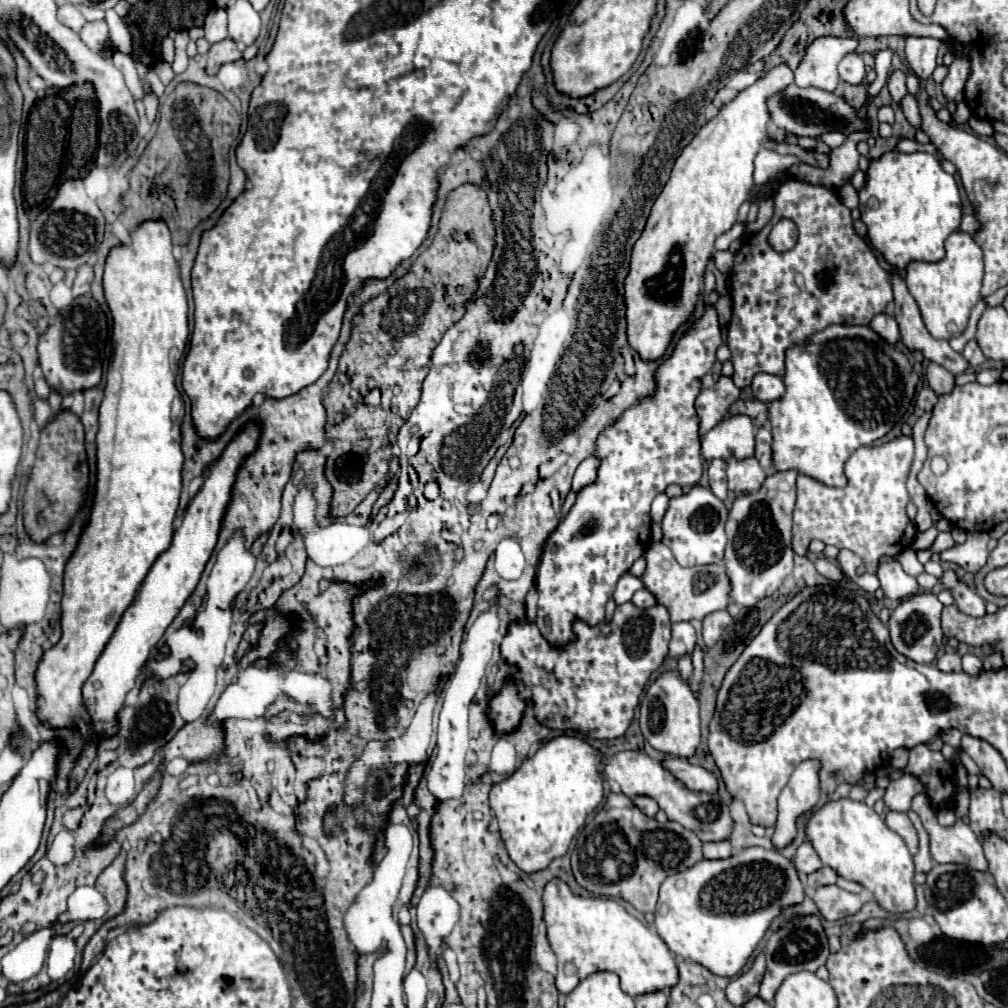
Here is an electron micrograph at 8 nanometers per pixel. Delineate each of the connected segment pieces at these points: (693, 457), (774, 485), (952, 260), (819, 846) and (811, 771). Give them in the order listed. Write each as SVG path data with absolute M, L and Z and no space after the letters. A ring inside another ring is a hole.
M712 304L704 306L704 314L680 336L672 356L664 360L656 370L656 392L628 408L618 420L600 432L596 440L596 456L600 456L600 468L596 484L588 484L578 492L576 504L568 516L558 524L550 536L546 554L542 554L538 568L538 626L542 634L556 646L562 646L574 638L572 622L582 618L588 624L600 624L604 620L604 604L614 594L616 582L630 570L650 544L650 504L670 484L694 486L702 476L700 456L700 420L696 416L696 396L702 392L702 378L712 370L716 362L716 348L722 344L718 314Z
M784 470L784 472L772 472L770 476L766 476L764 484L760 486L758 492L748 492L748 494L740 494L728 514L728 522L726 522L726 534L728 534L728 544L726 544L726 554L724 554L724 564L728 568L728 576L732 582L732 598L738 604L744 606L754 606L756 602L760 602L766 596L772 596L782 580L792 572L792 510L794 510L794 502L796 502L796 470Z
M952 232L948 236L948 254L938 262L910 262L906 266L906 284L920 306L924 324L934 338L950 340L966 330L970 312L980 300L984 278L982 250L966 232Z
M850 798L830 800L812 812L804 832L818 852L822 864L834 868L842 878L854 880L868 888L884 910L902 914L916 906L912 854L908 852L904 840L892 832L874 812L874 808L866 806L866 802L856 802Z
M804 760L796 766L790 782L778 798L778 820L772 842L778 848L790 844L796 836L798 816L810 812L820 798L820 760Z

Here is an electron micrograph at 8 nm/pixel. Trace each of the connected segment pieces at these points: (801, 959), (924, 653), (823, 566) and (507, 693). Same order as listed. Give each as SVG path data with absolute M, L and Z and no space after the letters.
M802 916L802 918L794 918L792 922L788 922L784 928L780 928L778 932L774 932L766 944L766 974L760 986L760 998L764 1002L772 1002L774 994L778 990L778 986L782 984L782 980L790 974L802 972L802 970L810 970L816 972L828 958L828 940L826 934L822 930L822 924L816 916Z
M922 592L914 594L898 604L898 608L892 610L890 620L888 620L888 630L890 630L890 642L892 646L904 654L906 658L918 662L918 664L932 664L938 654L936 638L944 638L942 628L940 628L940 616L942 616L944 606L932 592Z
M816 558L814 560L814 566L816 566L816 570L820 572L820 574L824 574L826 578L830 578L830 580L840 580L842 578L842 572L828 560L828 558Z
M506 684L502 692L492 698L490 710L488 710L488 718L492 720L496 734L512 732L522 718L524 706L526 704L520 700L518 688L514 684Z

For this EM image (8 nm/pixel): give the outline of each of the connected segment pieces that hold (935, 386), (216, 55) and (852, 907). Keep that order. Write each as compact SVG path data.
M930 362L928 370L926 370L926 378L928 378L930 388L936 394L948 394L954 388L954 374L936 362Z
M226 38L226 40L222 40L222 42L210 46L206 72L208 72L210 76L214 76L214 74L220 70L222 64L226 64L226 62L236 62L236 60L240 60L240 58L242 58L242 54L240 54L240 50L236 48L236 42L230 40L230 38Z
M820 886L814 890L812 900L816 902L820 914L828 920L828 922L838 922L844 920L852 914L856 914L862 908L862 902L856 894L846 892L842 888L834 886Z

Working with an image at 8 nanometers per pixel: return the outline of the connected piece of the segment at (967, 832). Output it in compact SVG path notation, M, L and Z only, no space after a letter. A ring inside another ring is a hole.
M920 794L912 800L912 810L920 816L928 836L930 836L930 854L934 862L962 862L974 870L988 870L980 840L968 824L960 818L952 828L944 828L936 822L934 808L928 796Z

